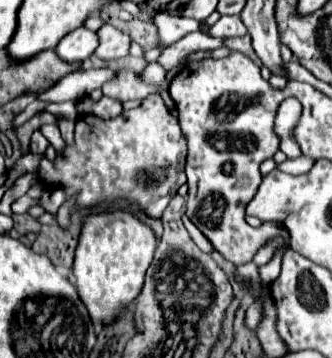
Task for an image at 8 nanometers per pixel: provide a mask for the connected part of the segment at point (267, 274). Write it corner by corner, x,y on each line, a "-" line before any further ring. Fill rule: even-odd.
285,248
283,250
279,250
277,254
275,254
275,258
269,262
269,264
265,264
265,266
261,266
259,268
259,272
261,272
261,280
269,286
275,278
277,278
280,274
281,270
281,252
285,252

